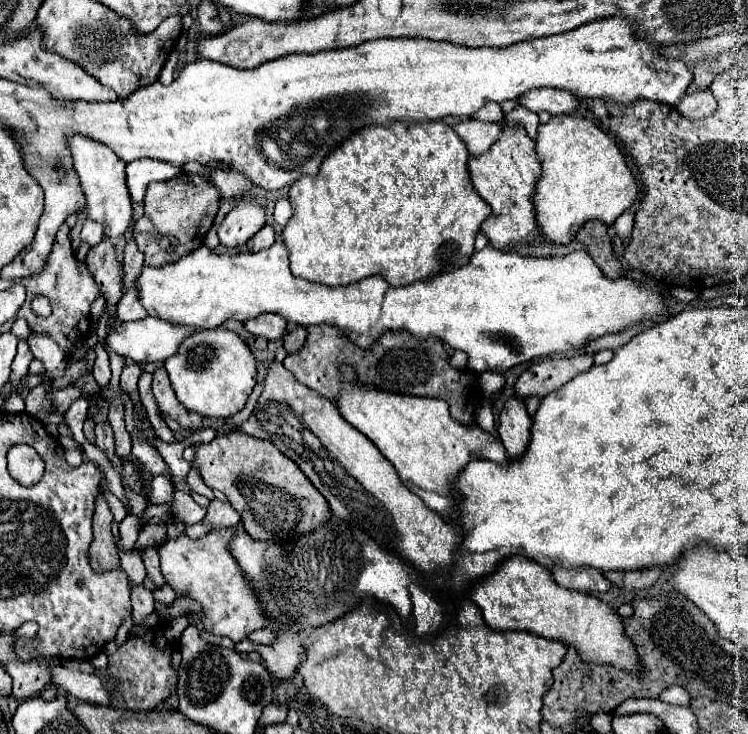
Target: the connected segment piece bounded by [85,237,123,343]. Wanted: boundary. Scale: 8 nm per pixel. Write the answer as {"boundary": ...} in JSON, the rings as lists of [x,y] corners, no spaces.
{"boundary":[[[107,237],[99,245],[91,247],[91,251],[87,253],[85,265],[89,273],[93,273],[95,283],[99,285],[103,297],[107,299],[105,311],[97,323],[97,343],[103,343],[103,339],[107,337],[107,323],[113,317],[111,309],[115,309],[115,305],[123,297],[123,267],[117,261],[115,249]]]}

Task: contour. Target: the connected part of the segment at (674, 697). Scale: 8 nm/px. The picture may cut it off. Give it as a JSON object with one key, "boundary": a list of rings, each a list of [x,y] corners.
{"boundary":[[[669,687],[669,689],[665,689],[665,693],[661,693],[661,701],[667,701],[671,705],[685,705],[685,707],[691,705],[689,693],[685,689],[681,689],[681,687]]]}

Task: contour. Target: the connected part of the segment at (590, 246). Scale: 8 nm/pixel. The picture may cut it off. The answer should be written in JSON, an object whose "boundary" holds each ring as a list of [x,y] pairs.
{"boundary":[[[585,221],[585,225],[575,235],[575,241],[583,243],[585,251],[599,265],[605,277],[623,277],[623,267],[619,259],[615,259],[607,231],[609,227],[601,221]]]}

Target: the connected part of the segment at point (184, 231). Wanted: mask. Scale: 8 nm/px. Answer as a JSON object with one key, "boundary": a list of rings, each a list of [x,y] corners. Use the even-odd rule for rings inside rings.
{"boundary":[[[181,173],[169,181],[151,183],[143,200],[145,217],[149,217],[157,235],[177,239],[177,247],[173,251],[165,251],[153,233],[135,235],[135,243],[139,251],[145,255],[145,265],[161,267],[165,263],[179,261],[183,255],[195,251],[203,243],[209,227],[213,225],[213,219],[219,209],[219,201],[221,201],[219,191],[209,183],[209,179],[201,175]],[[201,221],[203,221],[203,231],[201,231]]]}

